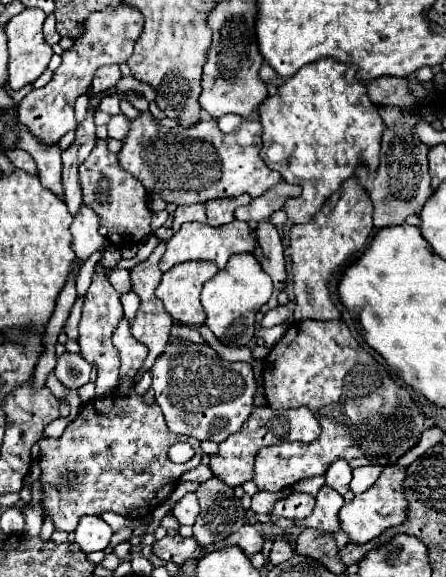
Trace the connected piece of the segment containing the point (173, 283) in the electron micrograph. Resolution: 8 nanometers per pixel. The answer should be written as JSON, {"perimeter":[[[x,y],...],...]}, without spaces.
{"perimeter":[[[186,261],[162,275],[156,297],[162,299],[170,317],[182,325],[200,327],[206,319],[200,305],[202,285],[216,275],[212,261]]]}

